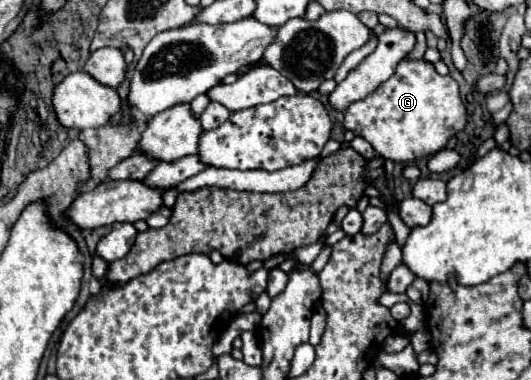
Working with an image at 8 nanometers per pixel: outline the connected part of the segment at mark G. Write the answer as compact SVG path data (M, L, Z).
M403 59L383 85L363 101L349 105L343 127L369 141L383 159L405 163L441 151L465 127L465 121L467 109L459 97L457 81L451 75L439 75L425 59Z

